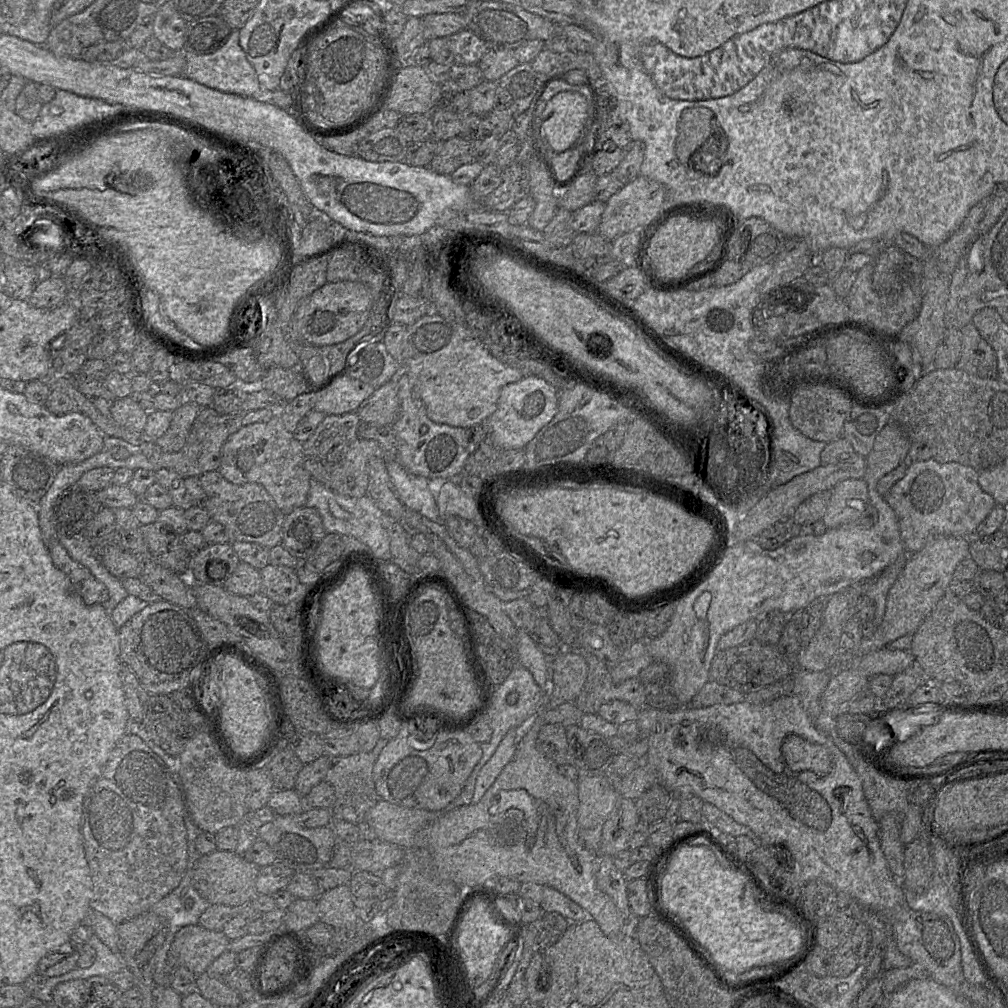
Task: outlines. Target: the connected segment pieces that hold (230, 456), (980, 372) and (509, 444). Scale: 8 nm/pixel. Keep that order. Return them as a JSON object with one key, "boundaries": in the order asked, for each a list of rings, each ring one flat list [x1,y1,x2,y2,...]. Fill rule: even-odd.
{"boundaries":[[[279,415,267,422,243,425,230,435,222,447,218,470,231,483,262,485,285,516,305,506,312,479,303,467,303,443,284,427]],[[971,322,962,329,962,351,956,368,980,378,996,378,997,358,993,348]],[[526,375,517,382,504,385,496,410,487,419,495,446,499,450,523,449,556,415,558,393,559,391,553,385,534,375]]]}

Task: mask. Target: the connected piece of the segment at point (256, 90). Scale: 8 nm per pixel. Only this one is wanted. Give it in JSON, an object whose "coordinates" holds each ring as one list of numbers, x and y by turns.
{"coordinates":[[232,30,227,41,215,52,186,54,183,75,209,88,240,96,258,97,262,90,255,69,239,44,239,30]]}

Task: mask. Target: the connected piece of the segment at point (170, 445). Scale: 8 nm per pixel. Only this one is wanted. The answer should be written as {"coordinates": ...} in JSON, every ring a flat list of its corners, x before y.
{"coordinates":[[187,402,173,411,167,431,154,442,168,452,179,451,187,441,192,425,202,407]]}

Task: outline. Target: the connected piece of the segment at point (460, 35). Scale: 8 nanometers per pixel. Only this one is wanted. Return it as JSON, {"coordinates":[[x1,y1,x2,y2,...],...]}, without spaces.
{"coordinates":[[467,28,449,36,448,47,459,65,478,64,488,51,488,46]]}

